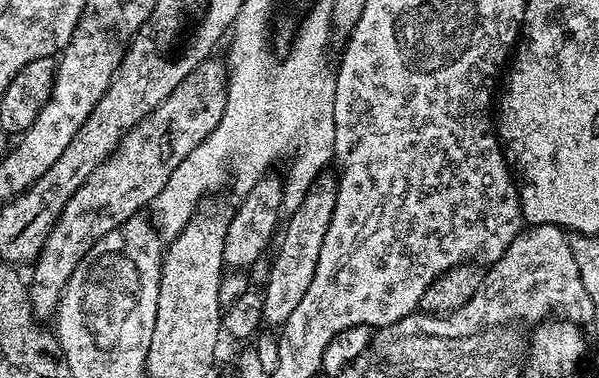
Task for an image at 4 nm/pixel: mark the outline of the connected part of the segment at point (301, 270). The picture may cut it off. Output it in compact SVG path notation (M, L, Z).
M323 173L308 189L307 195L300 201L299 207L292 210L290 219L281 239L281 247L275 259L270 262L268 280L263 286L265 295L261 298L262 320L266 326L273 325L275 329L284 326L291 317L291 312L299 307L300 300L307 295L315 275L316 264L319 261L320 248L323 247L324 236L330 227L334 215L335 199L337 198L337 180L334 174Z

